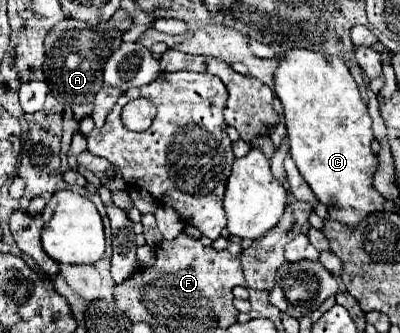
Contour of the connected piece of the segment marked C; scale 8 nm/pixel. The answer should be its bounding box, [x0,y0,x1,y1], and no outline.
[274,47,384,225]

